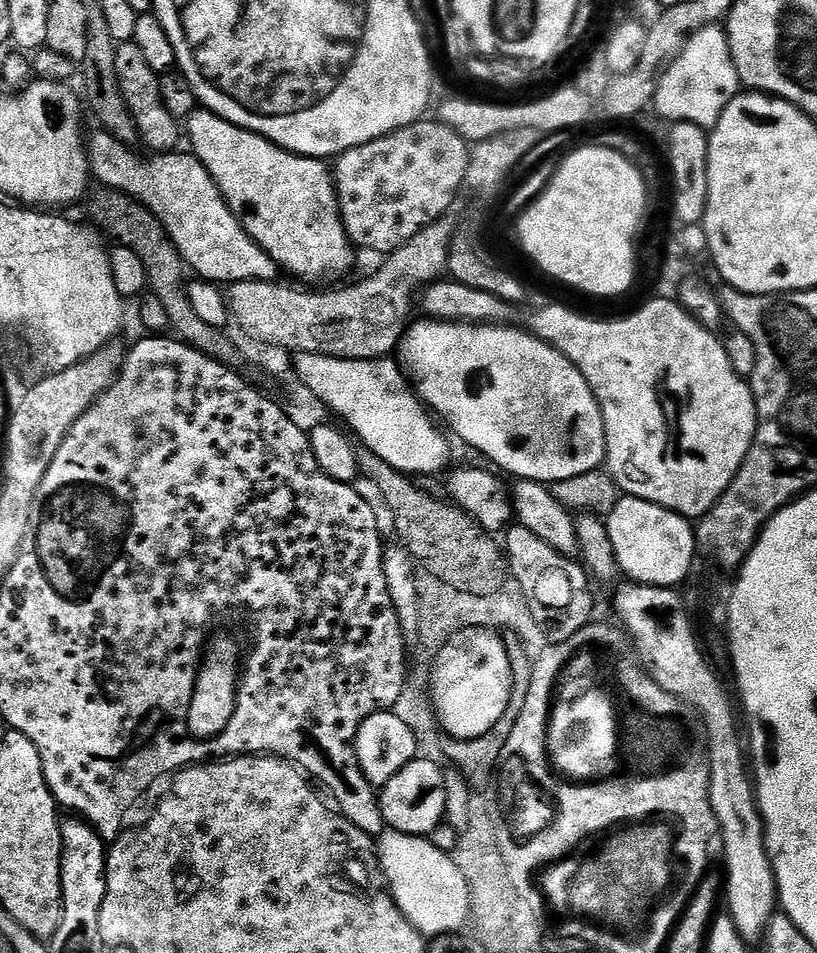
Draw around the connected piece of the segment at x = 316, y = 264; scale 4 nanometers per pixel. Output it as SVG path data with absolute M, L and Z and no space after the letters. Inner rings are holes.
M197 110L187 117L186 120L186 140L189 140L191 151L206 166L206 170L214 178L214 182L220 188L220 193L224 196L228 209L239 219L240 224L256 239L256 243L266 250L266 254L275 262L277 269L289 272L292 276L301 276L304 280L320 280L323 276L340 276L352 264L352 251L354 245L349 240L347 231L344 228L343 218L340 214L339 198L336 196L336 186L333 173L330 171L323 159L315 156L300 156L296 152L288 152L285 148L280 148L264 136L259 136L257 132L251 132L245 128L240 128L237 124L231 124L229 120L223 120L218 114L207 110Z

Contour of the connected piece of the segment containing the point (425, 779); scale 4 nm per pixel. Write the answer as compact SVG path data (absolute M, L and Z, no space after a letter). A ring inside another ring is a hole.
M414 759L387 785L379 789L378 799L385 825L393 832L428 838L438 825L445 823L447 810L445 769L434 762Z

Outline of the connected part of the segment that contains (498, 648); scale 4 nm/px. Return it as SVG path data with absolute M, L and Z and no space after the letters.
M462 629L442 646L430 664L430 697L440 726L449 737L478 739L506 714L511 700L511 666L507 646L493 629Z

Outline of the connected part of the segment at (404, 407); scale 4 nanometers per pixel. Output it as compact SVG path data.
M299 352L293 357L293 373L328 409L347 420L363 447L392 468L407 476L419 476L434 474L447 464L448 442L434 428L431 415L410 389L407 375L395 359L354 360Z

